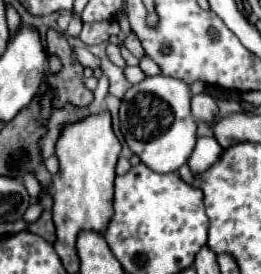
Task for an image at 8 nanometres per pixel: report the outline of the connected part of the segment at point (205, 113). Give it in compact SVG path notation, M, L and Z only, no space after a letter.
M199 93L191 97L191 113L197 121L205 121L205 123L213 123L215 115L217 115L217 105L215 99L209 93Z

